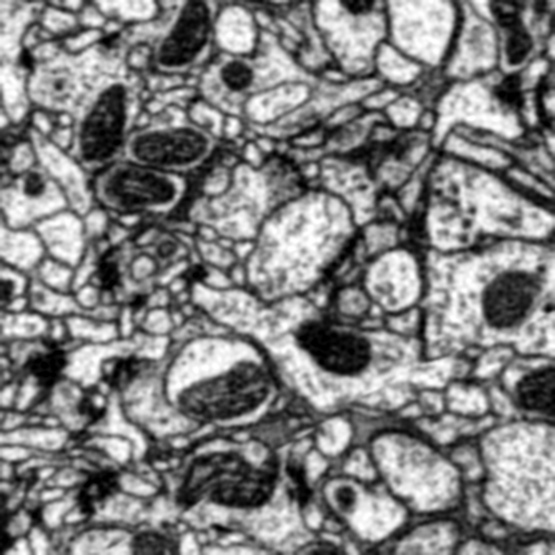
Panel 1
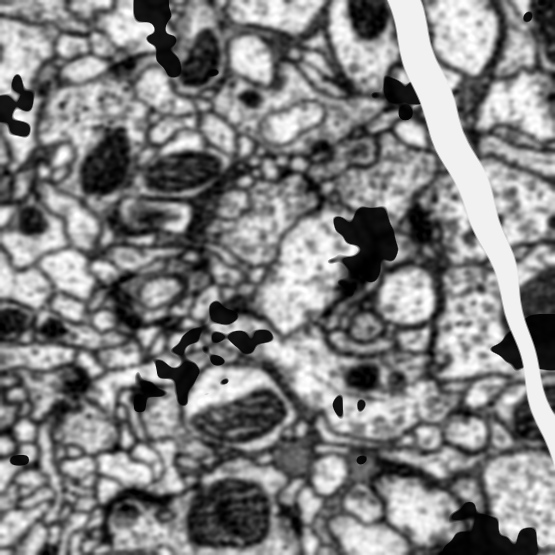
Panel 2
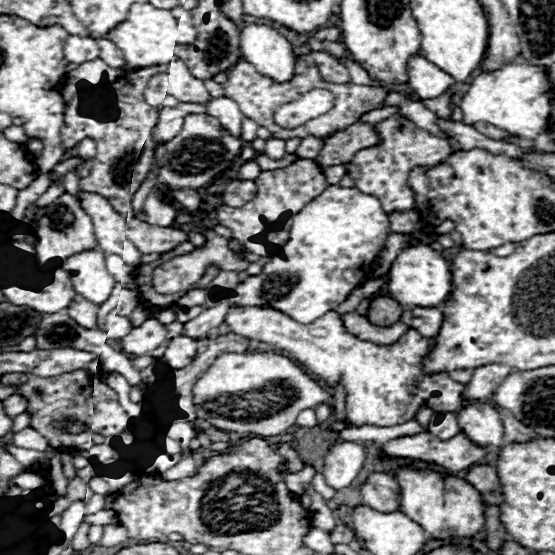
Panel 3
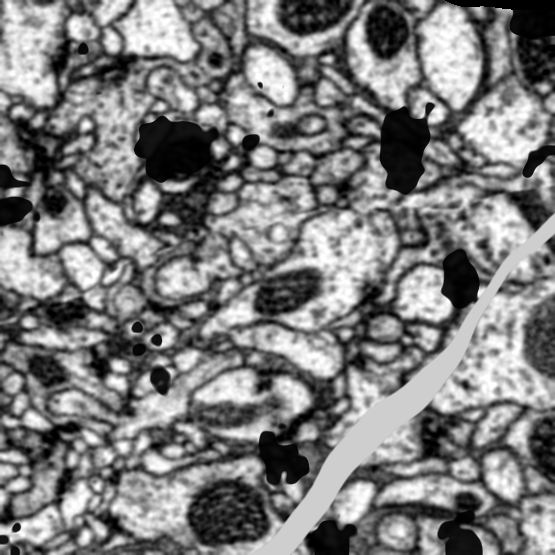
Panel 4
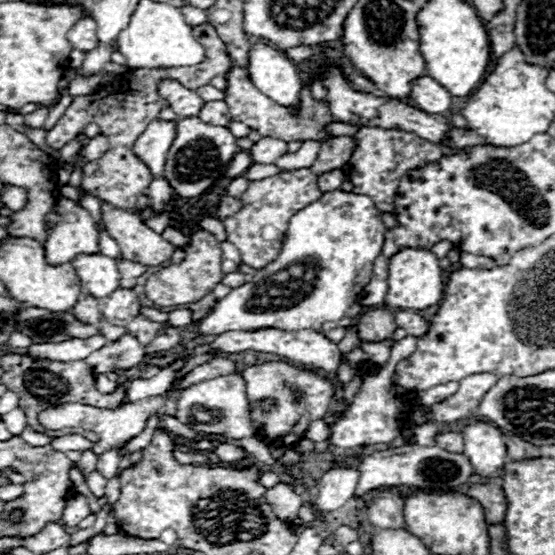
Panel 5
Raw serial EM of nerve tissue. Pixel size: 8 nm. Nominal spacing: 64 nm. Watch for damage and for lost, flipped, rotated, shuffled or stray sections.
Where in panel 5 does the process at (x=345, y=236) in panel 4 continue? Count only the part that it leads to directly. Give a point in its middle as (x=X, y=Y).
(x=330, y=247)

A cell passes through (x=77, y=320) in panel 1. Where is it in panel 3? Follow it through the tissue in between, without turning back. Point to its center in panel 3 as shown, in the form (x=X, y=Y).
(x=143, y=341)

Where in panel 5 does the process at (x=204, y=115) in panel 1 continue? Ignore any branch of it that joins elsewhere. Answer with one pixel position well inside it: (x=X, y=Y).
(x=217, y=114)

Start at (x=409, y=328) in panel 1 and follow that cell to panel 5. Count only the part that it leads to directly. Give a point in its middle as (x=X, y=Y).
(x=417, y=326)

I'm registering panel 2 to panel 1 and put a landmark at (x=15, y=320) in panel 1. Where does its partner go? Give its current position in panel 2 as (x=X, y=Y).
(x=34, y=348)

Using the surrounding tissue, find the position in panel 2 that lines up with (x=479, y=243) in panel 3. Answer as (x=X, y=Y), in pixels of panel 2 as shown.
(x=466, y=257)

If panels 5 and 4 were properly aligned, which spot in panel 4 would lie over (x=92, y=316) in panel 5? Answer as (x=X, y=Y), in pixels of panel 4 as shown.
(x=99, y=305)

